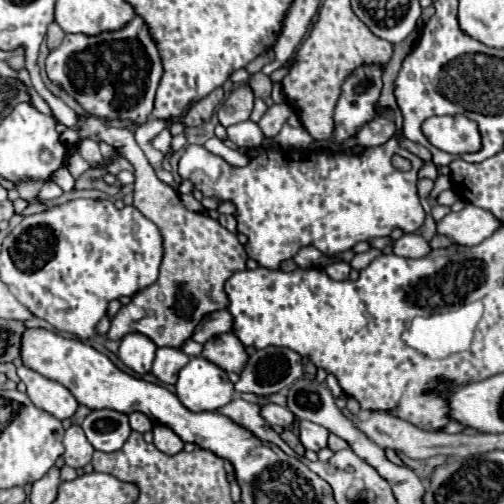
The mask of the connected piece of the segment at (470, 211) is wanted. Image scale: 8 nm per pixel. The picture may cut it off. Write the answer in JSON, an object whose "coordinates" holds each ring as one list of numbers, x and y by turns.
{"coordinates":[[467,204,461,212,449,212,437,220,437,234,451,238,459,246,477,246,489,238,499,224,501,222,495,220,491,212]]}

